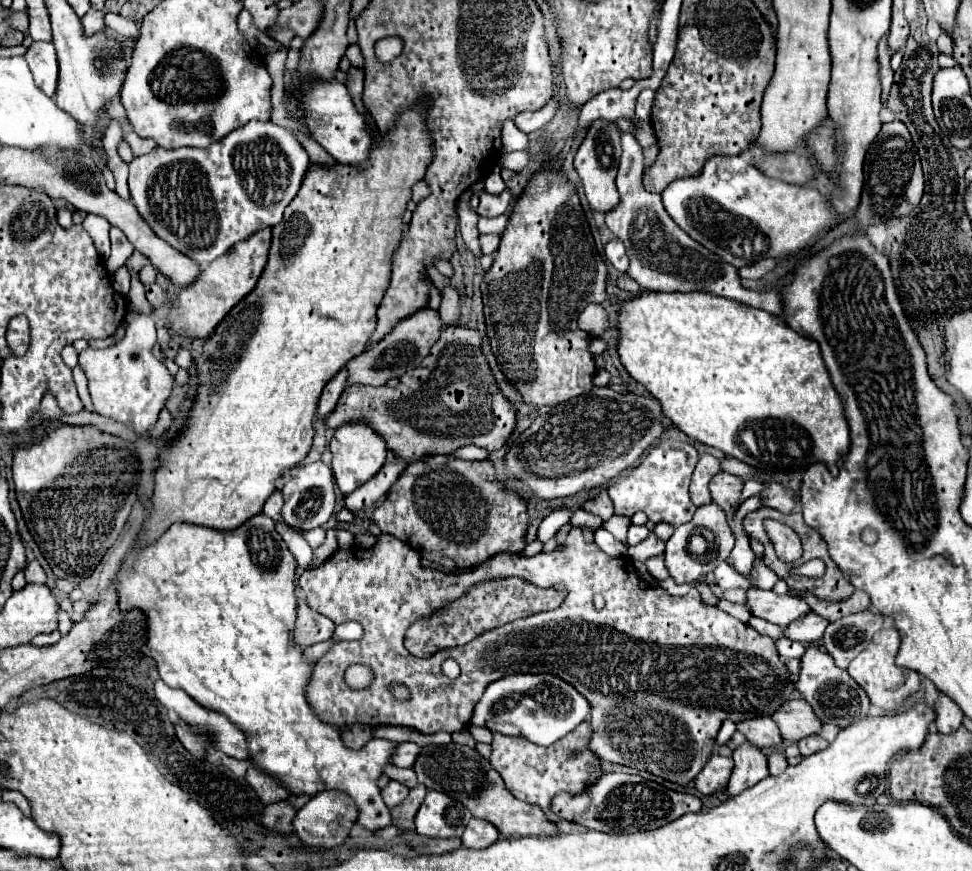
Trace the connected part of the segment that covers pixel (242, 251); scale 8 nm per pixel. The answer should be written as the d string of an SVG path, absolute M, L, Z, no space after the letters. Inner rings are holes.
M260 230L260 234L250 236L246 242L238 242L238 246L234 246L234 250L230 250L228 256L216 258L210 266L206 266L192 286L180 288L178 296L174 298L174 304L170 306L170 328L190 338L206 338L218 326L218 322L222 322L222 318L244 296L248 296L250 290L256 288L256 282L262 276L262 270L268 262L270 240L272 230Z

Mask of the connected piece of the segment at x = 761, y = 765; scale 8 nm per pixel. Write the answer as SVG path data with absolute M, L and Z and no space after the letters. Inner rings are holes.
M744 742L732 752L734 758L734 772L728 782L728 794L736 796L742 790L758 784L762 778L768 776L768 758L762 748L754 746L752 742Z

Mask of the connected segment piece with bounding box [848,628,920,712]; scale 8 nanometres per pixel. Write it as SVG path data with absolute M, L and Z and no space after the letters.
M882 628L882 630L878 630L874 634L870 646L864 652L860 652L848 666L848 674L864 688L864 692L870 698L870 702L874 706L882 708L884 712L898 710L908 700L908 696L912 696L912 694L916 694L920 690L920 676L918 676L918 672L904 670L904 668L898 668L894 664L896 652L900 648L900 636L896 632L898 632L896 628Z

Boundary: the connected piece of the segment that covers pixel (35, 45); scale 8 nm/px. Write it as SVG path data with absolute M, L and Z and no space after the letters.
M32 42L26 52L26 62L34 74L36 86L46 94L54 96L58 80L58 62L52 42Z

